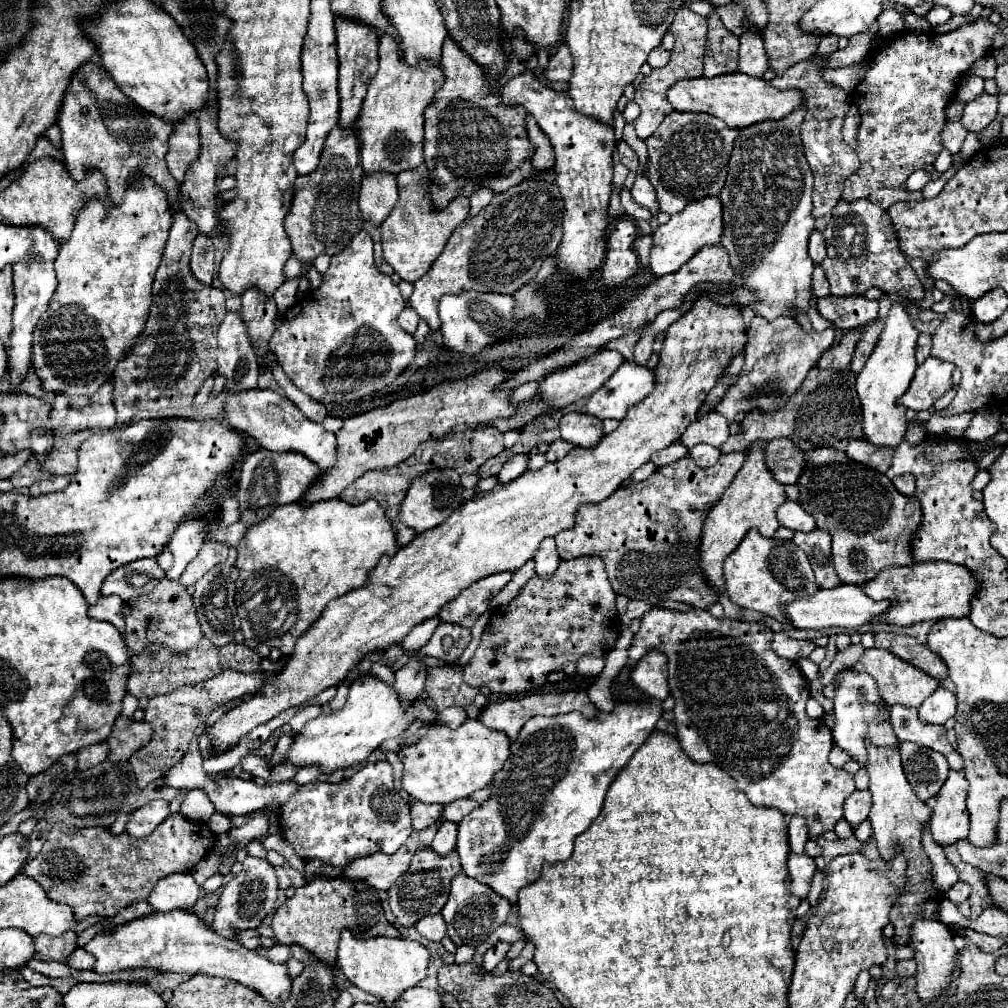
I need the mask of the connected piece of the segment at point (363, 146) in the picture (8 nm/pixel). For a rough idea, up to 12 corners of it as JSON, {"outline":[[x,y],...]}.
{"outline":[[379,39],[359,131],[365,175],[423,163],[443,69]]}

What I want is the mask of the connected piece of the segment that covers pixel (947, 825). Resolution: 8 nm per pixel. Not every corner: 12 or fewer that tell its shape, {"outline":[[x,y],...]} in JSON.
{"outline":[[949,771],[927,801],[929,829],[941,847],[965,841],[967,779]]}

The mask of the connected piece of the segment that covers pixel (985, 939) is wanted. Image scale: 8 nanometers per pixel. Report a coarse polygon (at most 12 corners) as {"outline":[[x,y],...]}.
{"outline":[[967,931],[967,937],[985,953],[1003,947],[1001,937]]}

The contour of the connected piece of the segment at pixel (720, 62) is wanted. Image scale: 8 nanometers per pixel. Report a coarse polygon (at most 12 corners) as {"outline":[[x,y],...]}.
{"outline":[[709,13],[705,77],[737,71],[739,37]]}

